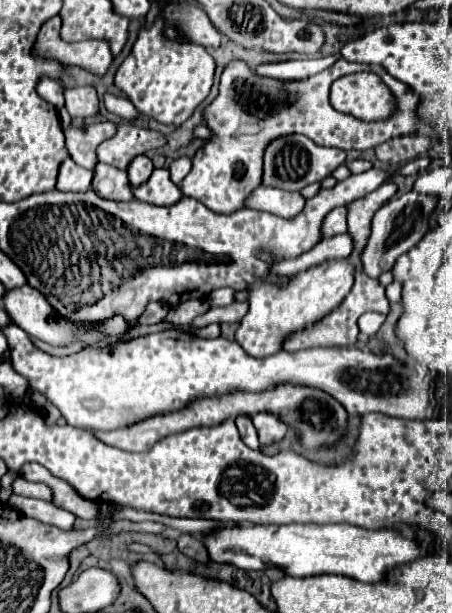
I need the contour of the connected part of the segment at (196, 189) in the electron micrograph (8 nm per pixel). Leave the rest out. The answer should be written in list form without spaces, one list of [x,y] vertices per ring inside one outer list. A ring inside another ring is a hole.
[[[339,58],[327,70],[299,82],[277,82],[271,78],[261,78],[247,68],[245,62],[231,62],[221,74],[219,96],[205,110],[205,122],[213,130],[213,138],[195,154],[193,168],[181,182],[181,192],[189,198],[199,200],[213,212],[231,214],[245,208],[245,198],[261,186],[263,174],[263,150],[265,146],[285,134],[305,134],[319,146],[335,146],[341,150],[365,150],[383,144],[393,136],[405,136],[425,130],[415,118],[417,96],[403,84],[385,74],[381,66],[375,64],[353,64]],[[353,72],[375,72],[385,86],[389,86],[393,98],[397,100],[397,110],[393,116],[381,122],[365,122],[337,112],[329,102],[331,84]]]

